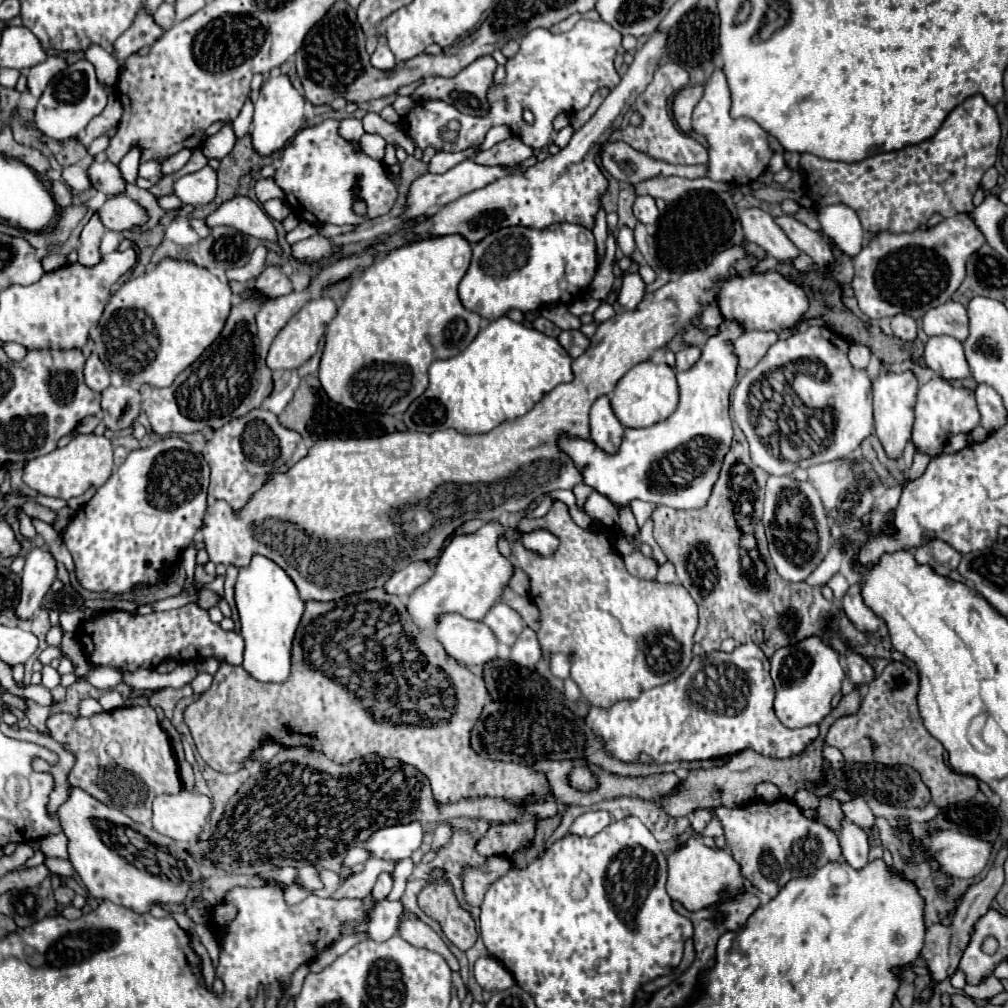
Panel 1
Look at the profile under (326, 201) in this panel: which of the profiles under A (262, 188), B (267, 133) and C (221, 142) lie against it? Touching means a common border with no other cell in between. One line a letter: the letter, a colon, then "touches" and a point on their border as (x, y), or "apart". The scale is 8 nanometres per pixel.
A: touches (279, 186)
B: touches (291, 139)
C: apart

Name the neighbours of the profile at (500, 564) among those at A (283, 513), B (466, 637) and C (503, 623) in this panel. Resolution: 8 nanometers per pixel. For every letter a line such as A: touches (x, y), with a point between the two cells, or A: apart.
A: touches (442, 547)
B: touches (456, 613)
C: touches (490, 608)

